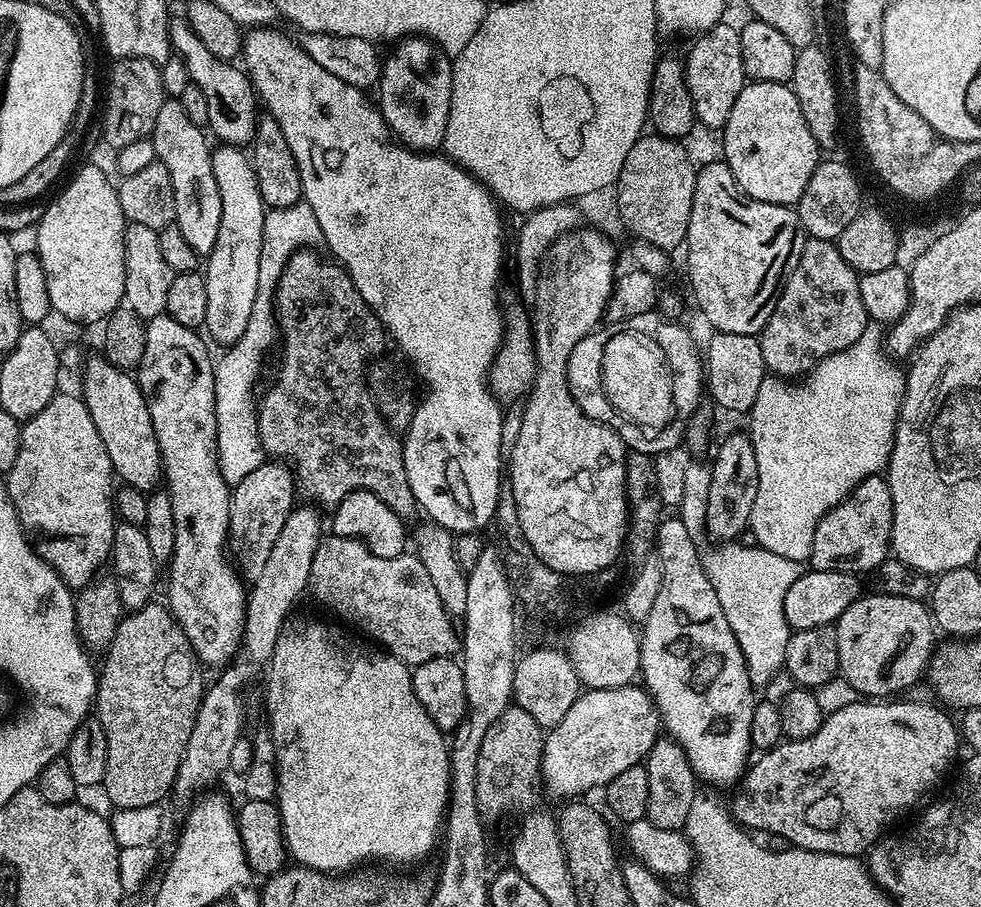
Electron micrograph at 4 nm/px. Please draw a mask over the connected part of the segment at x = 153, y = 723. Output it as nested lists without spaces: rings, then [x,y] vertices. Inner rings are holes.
[[[149,602],[138,609],[129,611],[119,621],[112,643],[109,644],[103,656],[104,665],[101,663],[98,668],[96,699],[94,701],[94,716],[106,730],[106,746],[108,747],[106,750],[106,774],[104,775],[102,791],[108,795],[109,802],[113,804],[112,808],[116,810],[121,808],[131,810],[135,807],[160,804],[163,801],[163,796],[167,792],[171,793],[173,791],[178,766],[181,764],[181,758],[185,754],[186,742],[189,741],[190,732],[193,730],[194,722],[197,718],[197,710],[200,708],[200,703],[206,691],[206,680],[203,680],[201,672],[203,671],[202,665],[192,648],[192,644],[186,638],[185,632],[178,626],[172,613],[168,611],[163,603],[156,604],[156,602]]]

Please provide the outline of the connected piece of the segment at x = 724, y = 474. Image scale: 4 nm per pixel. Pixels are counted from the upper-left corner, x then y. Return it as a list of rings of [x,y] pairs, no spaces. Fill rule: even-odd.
[[[747,435],[728,436],[716,448],[716,461],[710,464],[710,490],[706,498],[707,535],[713,536],[716,542],[732,542],[750,525],[750,514],[754,510],[754,498],[758,494],[758,458],[754,458],[754,446]]]

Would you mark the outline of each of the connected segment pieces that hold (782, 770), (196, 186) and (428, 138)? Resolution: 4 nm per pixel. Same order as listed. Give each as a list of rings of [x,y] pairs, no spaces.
[[[896,698],[891,702],[860,702],[864,704],[844,704],[825,715],[822,726],[814,730],[814,734],[804,736],[800,740],[785,739],[776,745],[775,748],[757,755],[749,763],[738,787],[735,789],[736,797],[730,802],[730,815],[737,824],[745,829],[757,832],[766,830],[770,834],[782,834],[788,838],[791,847],[805,848],[811,852],[825,852],[826,854],[838,854],[839,856],[863,857],[868,849],[881,839],[889,831],[888,828],[899,816],[904,816],[940,779],[948,768],[948,760],[956,756],[956,751],[962,748],[962,736],[958,731],[958,724],[947,716],[949,713],[943,707],[932,704],[919,704],[916,700],[904,700],[908,698]]]
[[[168,98],[162,110],[158,110],[158,119],[154,121],[150,137],[156,158],[164,163],[166,170],[170,170],[170,182],[174,182],[174,223],[201,258],[208,257],[214,250],[214,242],[218,242],[218,222],[222,222],[222,198],[212,169],[209,137],[206,132],[204,137],[204,132],[201,125],[190,122],[179,99]]]
[[[410,36],[395,45],[389,56],[383,57],[380,66],[378,107],[388,124],[389,133],[406,148],[414,152],[435,153],[444,143],[446,122],[450,118],[450,94],[452,93],[452,60],[449,53],[437,48],[423,36]]]

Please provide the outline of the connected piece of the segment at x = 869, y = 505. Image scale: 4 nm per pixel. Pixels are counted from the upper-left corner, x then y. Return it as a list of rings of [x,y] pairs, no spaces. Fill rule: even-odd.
[[[883,475],[868,476],[818,522],[814,530],[811,567],[817,572],[853,574],[879,569],[880,563],[890,556],[893,518],[894,502],[887,479]]]

